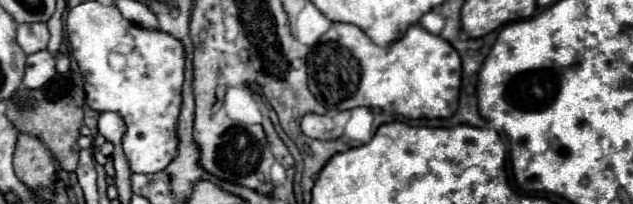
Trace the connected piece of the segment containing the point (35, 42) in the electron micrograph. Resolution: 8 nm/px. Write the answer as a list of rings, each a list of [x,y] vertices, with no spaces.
[[[33,24],[33,26],[17,28],[17,44],[23,48],[25,54],[47,50],[47,42],[49,42],[47,24]]]

